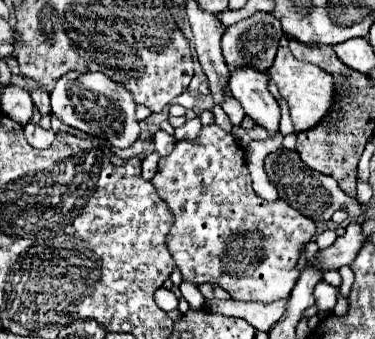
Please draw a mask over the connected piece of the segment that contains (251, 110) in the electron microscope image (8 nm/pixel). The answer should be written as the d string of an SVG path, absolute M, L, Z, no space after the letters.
M250 68L234 70L230 74L230 90L232 96L242 104L246 116L252 118L258 126L266 128L270 136L276 136L280 122L280 106L266 88L266 74L258 74L258 70Z

